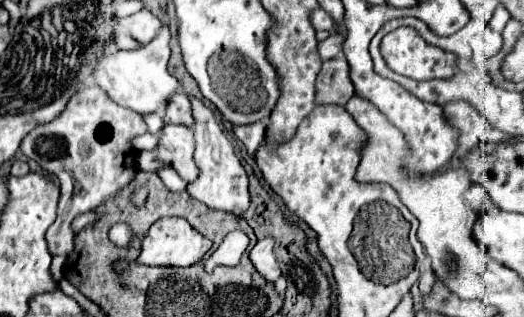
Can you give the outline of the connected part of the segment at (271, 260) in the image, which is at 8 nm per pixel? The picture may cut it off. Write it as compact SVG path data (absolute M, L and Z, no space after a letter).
M267 239L267 241L259 241L251 253L249 253L249 259L253 263L253 267L259 271L259 275L263 275L263 279L275 283L281 275L281 269L277 265L277 259L273 255L273 239Z

